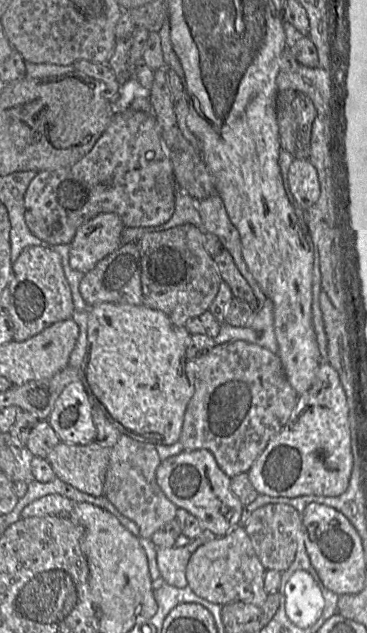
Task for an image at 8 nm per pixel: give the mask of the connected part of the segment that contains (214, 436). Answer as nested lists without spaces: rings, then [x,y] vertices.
[[[235,340],[222,344],[216,344],[207,355],[187,360],[185,372],[190,384],[193,387],[193,395],[190,398],[185,410],[181,434],[178,442],[182,444],[185,450],[209,450],[215,457],[219,468],[230,478],[239,473],[248,472],[254,461],[267,446],[269,440],[285,426],[299,396],[288,382],[280,358],[276,353],[272,353],[268,349],[259,345],[243,340]]]

